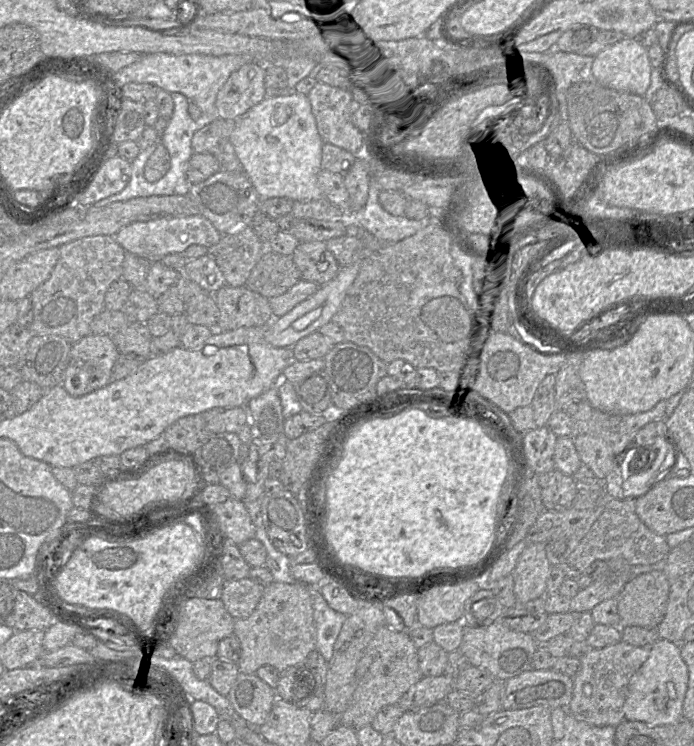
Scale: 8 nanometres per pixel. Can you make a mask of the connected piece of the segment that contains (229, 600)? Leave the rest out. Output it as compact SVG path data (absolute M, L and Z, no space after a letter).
M225 579L221 600L234 619L247 618L255 610L263 594L261 585L252 579Z

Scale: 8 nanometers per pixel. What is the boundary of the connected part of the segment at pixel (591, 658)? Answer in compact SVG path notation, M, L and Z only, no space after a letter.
M623 641L604 648L592 648L580 658L581 667L573 677L573 694L567 712L590 726L618 726L625 720L623 706L630 681L648 659L650 651L651 645L633 646Z

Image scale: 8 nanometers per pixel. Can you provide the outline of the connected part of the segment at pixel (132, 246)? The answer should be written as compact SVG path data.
M197 214L134 222L120 229L114 237L125 251L143 257L153 263L161 262L169 254L184 253L189 246L194 244L209 248L216 245L222 235L211 221Z

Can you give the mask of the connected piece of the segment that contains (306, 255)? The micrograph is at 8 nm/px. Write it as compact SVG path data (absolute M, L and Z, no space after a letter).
M323 241L300 243L292 258L301 272L302 279L319 286L333 280L341 269L328 244Z

